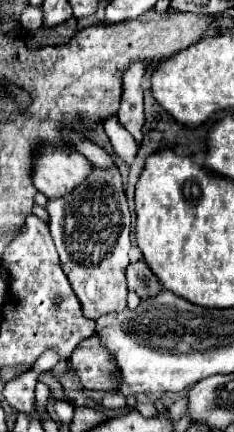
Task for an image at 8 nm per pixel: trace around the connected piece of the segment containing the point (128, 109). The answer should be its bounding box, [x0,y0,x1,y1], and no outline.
[117,63,145,143]

